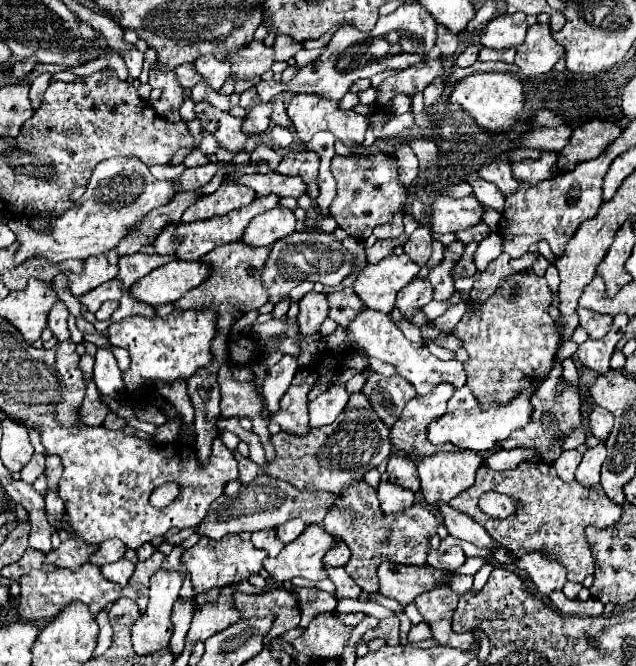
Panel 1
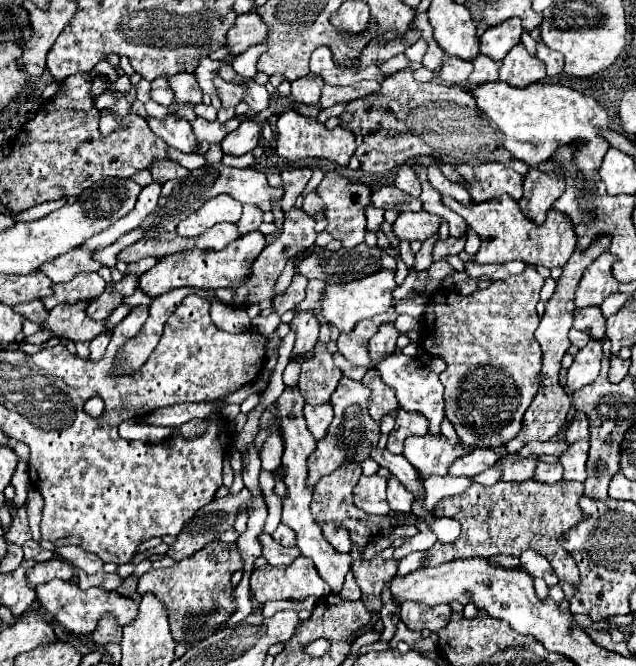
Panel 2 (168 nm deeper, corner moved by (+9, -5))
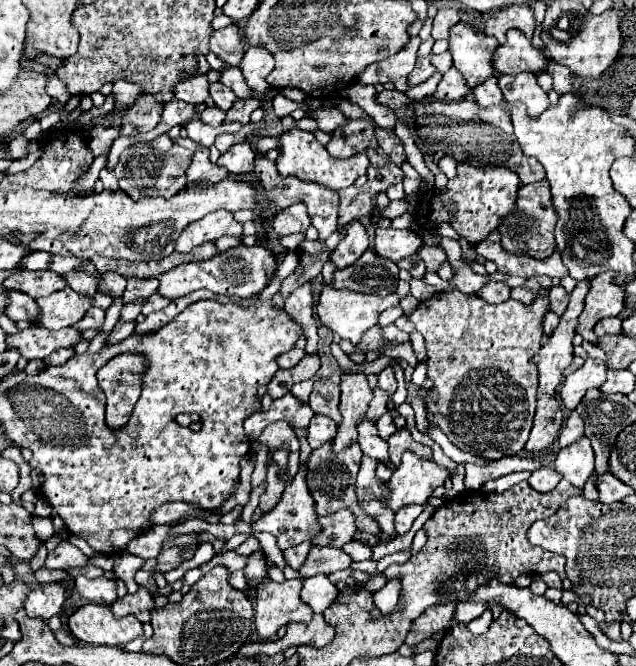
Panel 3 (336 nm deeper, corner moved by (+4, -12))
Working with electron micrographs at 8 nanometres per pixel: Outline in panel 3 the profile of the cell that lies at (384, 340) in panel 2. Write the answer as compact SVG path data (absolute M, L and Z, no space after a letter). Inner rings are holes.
M388 364L380 374L378 374L378 386L382 388L382 390L386 390L386 392L390 392L390 396L396 392L396 378L394 378L394 370L392 370L392 366Z

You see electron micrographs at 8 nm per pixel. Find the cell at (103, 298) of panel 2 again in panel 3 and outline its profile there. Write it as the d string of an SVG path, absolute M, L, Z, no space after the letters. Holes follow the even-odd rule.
M92 306L92 310L84 316L84 320L80 320L80 324L76 324L76 328L80 328L80 330L102 328L102 324L104 324L104 310L98 306Z

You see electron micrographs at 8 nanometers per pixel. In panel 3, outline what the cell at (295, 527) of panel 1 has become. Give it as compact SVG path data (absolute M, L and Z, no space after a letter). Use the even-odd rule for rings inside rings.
M302 542L302 544L296 544L292 548L286 548L282 554L284 554L284 560L290 568L298 570L302 566L302 562L306 560L308 556L308 550L310 550L310 544L308 542Z

